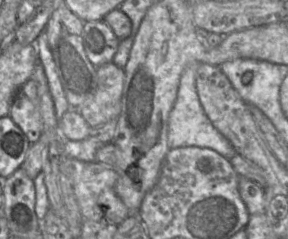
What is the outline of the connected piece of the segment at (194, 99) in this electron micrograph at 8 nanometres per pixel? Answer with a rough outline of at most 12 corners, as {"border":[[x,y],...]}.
{"border":[[199,64],[182,72],[168,118],[170,149],[210,148],[230,160],[234,147],[199,100]]}

